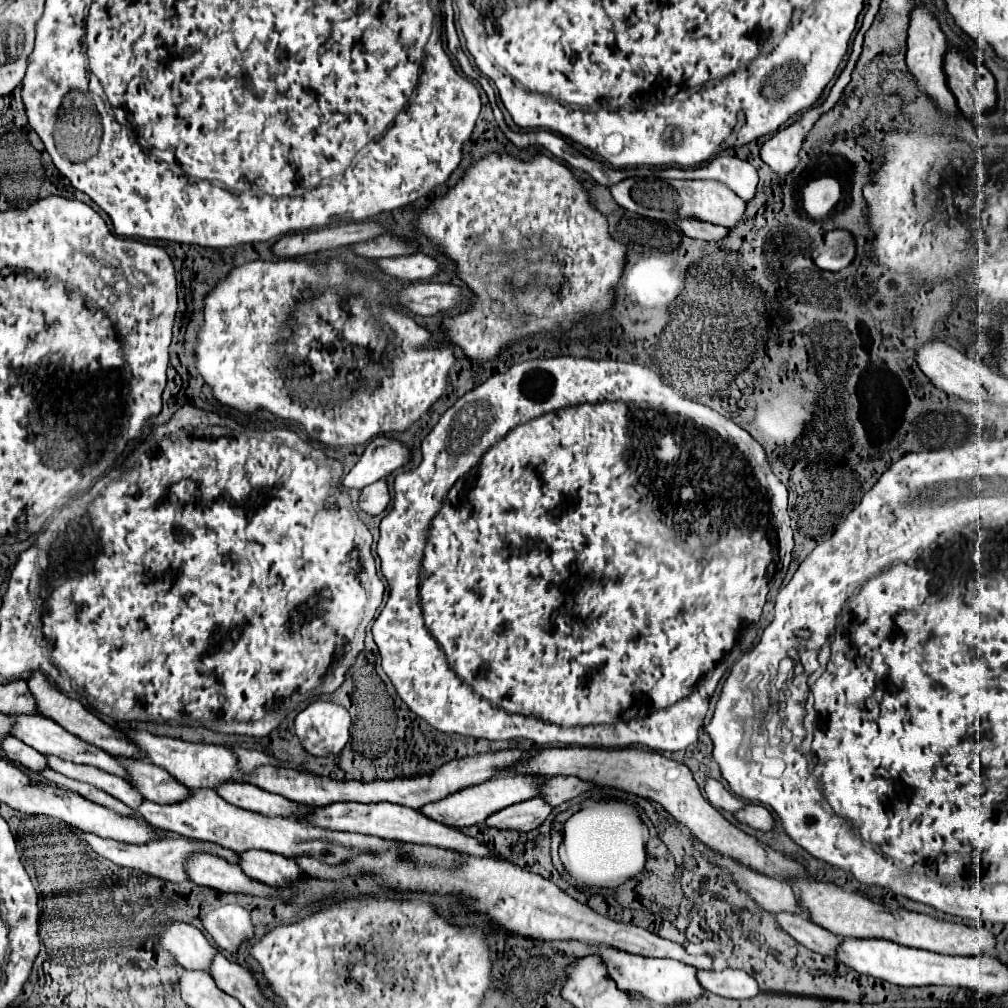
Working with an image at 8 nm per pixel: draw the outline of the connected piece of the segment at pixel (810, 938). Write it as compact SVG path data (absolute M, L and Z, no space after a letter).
M774 913L778 925L790 935L794 937L798 943L802 943L804 947L822 953L822 955L830 955L830 947L834 947L834 943L838 941L836 935L832 935L830 931L818 927L816 923L796 915L796 913Z

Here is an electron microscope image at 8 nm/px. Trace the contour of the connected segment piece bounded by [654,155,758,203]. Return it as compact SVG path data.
M720 155L700 169L654 169L654 175L662 179L714 179L730 187L746 203L754 197L758 185L756 169L748 161L742 161L732 155Z

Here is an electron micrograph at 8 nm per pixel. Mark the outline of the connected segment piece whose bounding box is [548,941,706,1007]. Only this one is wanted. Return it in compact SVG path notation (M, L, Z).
M560 941L560 943L548 943L560 951L564 951L566 955L576 955L576 957L586 957L590 953L598 953L610 971L610 977L616 981L616 985L622 991L628 993L638 993L642 997L646 997L648 1001L660 1005L660 1007L674 1007L678 1003L690 1003L694 999L700 999L702 995L706 995L706 989L700 985L696 973L698 969L692 965L684 965L678 963L674 959L650 959L650 957L636 957L618 949L610 949L610 947L586 947L582 943L574 943L574 941Z

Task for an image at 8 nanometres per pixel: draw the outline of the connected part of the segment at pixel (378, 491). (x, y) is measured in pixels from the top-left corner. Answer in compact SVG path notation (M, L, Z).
M376 481L368 487L362 489L360 499L358 499L358 507L366 513L366 515L380 515L390 503L390 493L388 493L388 485L386 481Z

